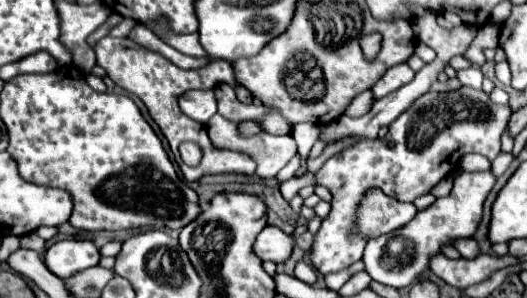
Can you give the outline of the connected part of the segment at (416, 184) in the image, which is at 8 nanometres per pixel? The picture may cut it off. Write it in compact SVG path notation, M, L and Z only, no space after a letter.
M461 86L447 94L431 90L423 94L423 98L417 98L411 110L391 122L385 138L359 140L355 146L349 146L329 158L315 174L317 182L329 188L333 200L331 212L321 222L311 244L313 268L319 274L327 275L361 260L367 240L357 234L355 214L367 190L379 188L383 194L399 202L413 202L415 198L431 192L439 180L449 176L465 154L477 152L495 160L501 150L501 134L507 128L509 118L509 104L495 104L483 90L469 86Z

